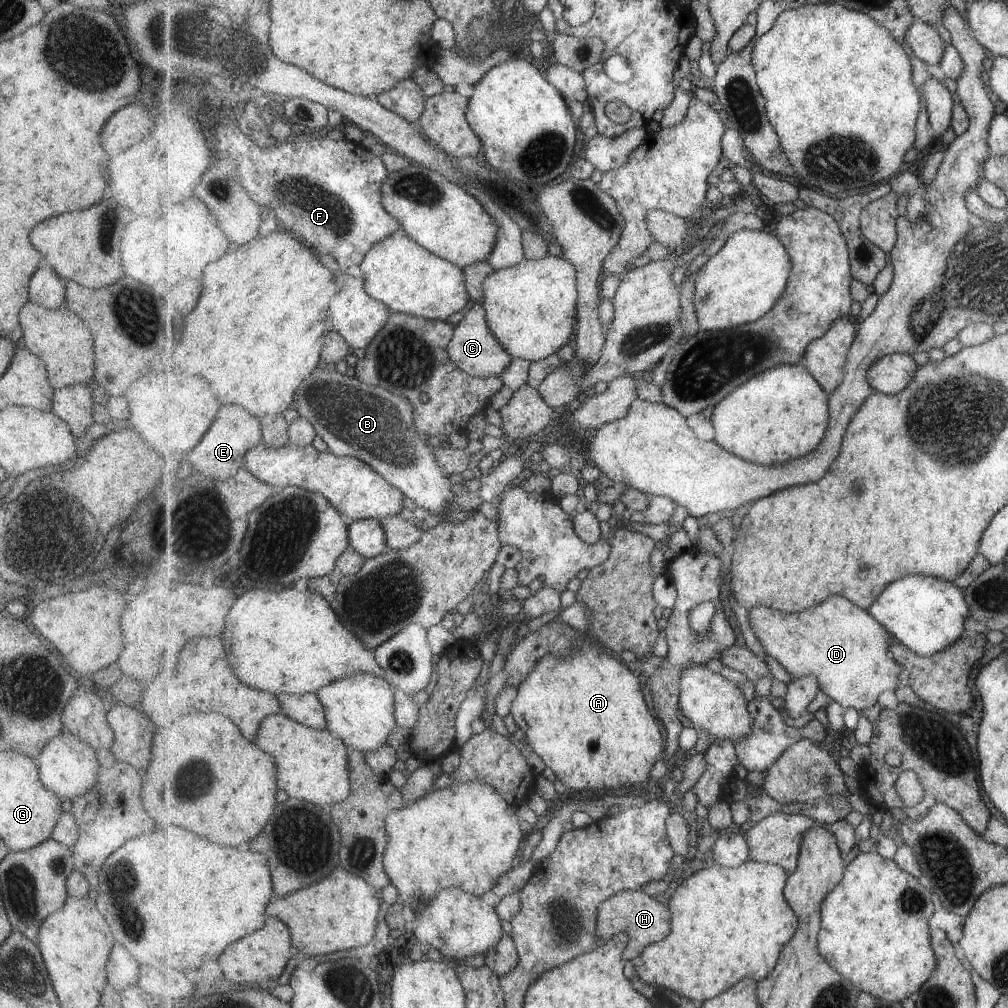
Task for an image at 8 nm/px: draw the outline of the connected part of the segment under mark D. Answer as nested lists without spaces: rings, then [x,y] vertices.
[[[833,596],[831,600],[809,608],[803,614],[783,614],[779,610],[753,606],[748,609],[748,620],[764,651],[786,669],[791,679],[811,674],[817,676],[822,687],[821,692],[844,708],[853,708],[857,712],[867,710],[877,704],[879,696],[885,690],[894,691],[899,686],[899,674],[904,667],[890,654],[890,647],[896,642],[895,639],[867,610],[859,608],[847,598]]]

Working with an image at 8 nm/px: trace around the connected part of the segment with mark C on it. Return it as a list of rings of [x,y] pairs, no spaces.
[[[474,304],[455,328],[454,337],[449,344],[450,357],[465,373],[486,379],[490,376],[502,375],[503,371],[514,362],[515,358],[507,352],[506,348],[502,348],[500,340],[491,330],[483,304]]]

